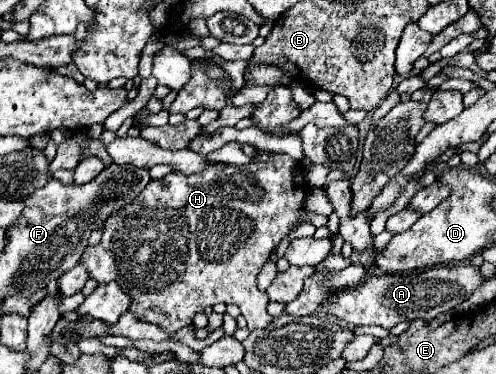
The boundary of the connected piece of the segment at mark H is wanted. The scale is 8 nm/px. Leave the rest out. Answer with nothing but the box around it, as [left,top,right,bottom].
[80,154,328,334]

